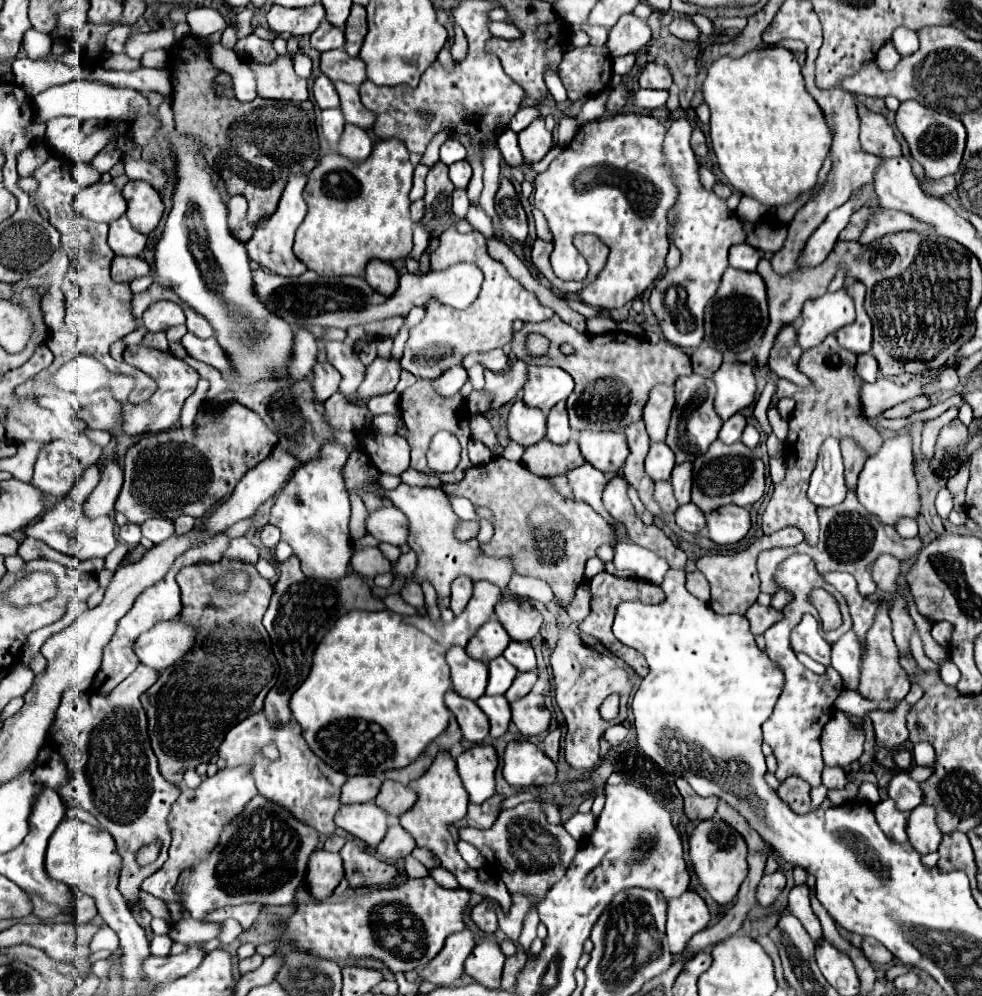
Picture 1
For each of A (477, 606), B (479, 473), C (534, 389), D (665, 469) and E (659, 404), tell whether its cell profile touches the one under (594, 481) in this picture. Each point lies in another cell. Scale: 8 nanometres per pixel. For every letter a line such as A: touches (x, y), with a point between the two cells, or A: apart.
A: apart
B: touches (583, 501)
C: apart
D: apart
E: apart

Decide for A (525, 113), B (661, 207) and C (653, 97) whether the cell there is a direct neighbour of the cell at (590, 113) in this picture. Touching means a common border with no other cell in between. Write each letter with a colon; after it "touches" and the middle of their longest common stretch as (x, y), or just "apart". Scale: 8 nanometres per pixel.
A: apart
B: touches (593, 120)
C: apart

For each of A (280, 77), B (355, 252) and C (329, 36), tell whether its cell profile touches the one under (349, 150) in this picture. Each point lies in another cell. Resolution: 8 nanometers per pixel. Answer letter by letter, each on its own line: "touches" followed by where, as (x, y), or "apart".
A: apart
B: touches (351, 159)
C: apart

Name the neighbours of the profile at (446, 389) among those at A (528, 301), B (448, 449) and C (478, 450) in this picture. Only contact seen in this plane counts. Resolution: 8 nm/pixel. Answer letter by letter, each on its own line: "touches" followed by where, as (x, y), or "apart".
A: touches (445, 371)
B: apart
C: apart

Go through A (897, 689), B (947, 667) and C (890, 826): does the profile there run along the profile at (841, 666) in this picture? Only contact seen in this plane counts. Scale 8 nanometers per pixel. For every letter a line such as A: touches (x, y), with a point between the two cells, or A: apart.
A: touches (860, 666)
B: apart
C: apart

